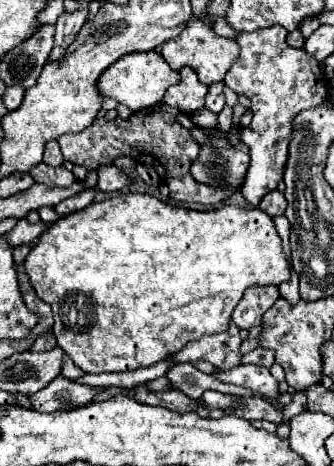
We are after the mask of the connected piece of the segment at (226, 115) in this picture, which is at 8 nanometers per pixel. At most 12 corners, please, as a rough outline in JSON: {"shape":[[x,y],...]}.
{"shape":[[224,106],[218,116],[218,128],[228,134],[232,126],[232,108]]}

